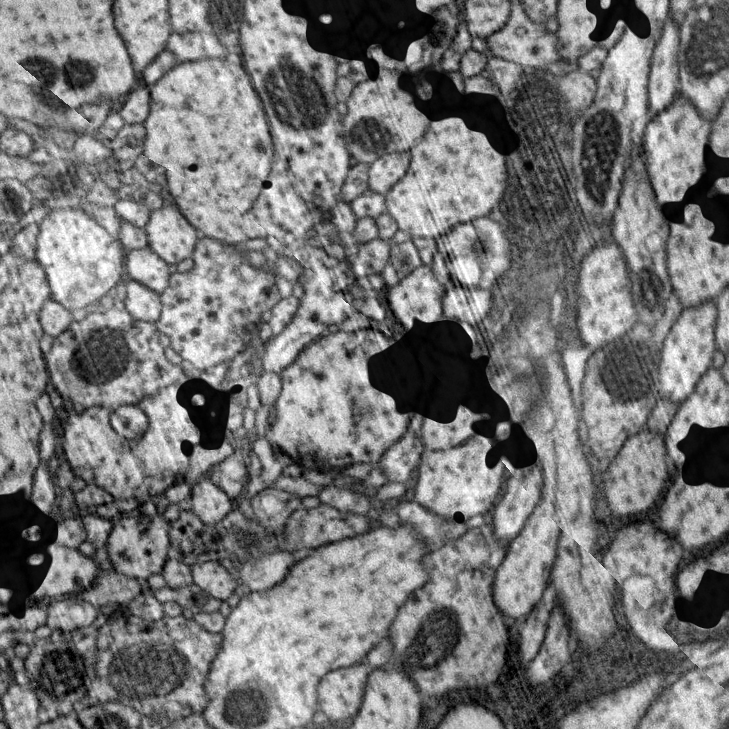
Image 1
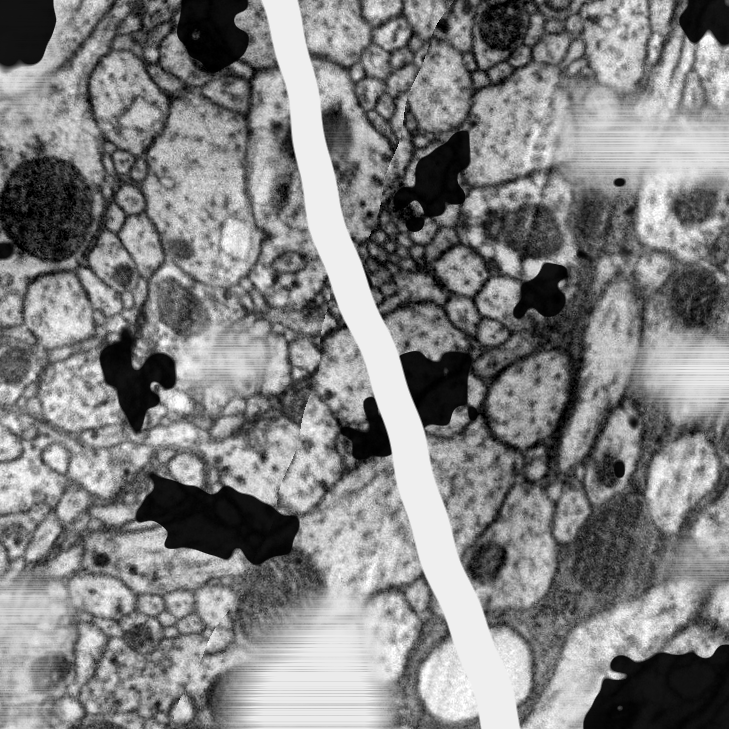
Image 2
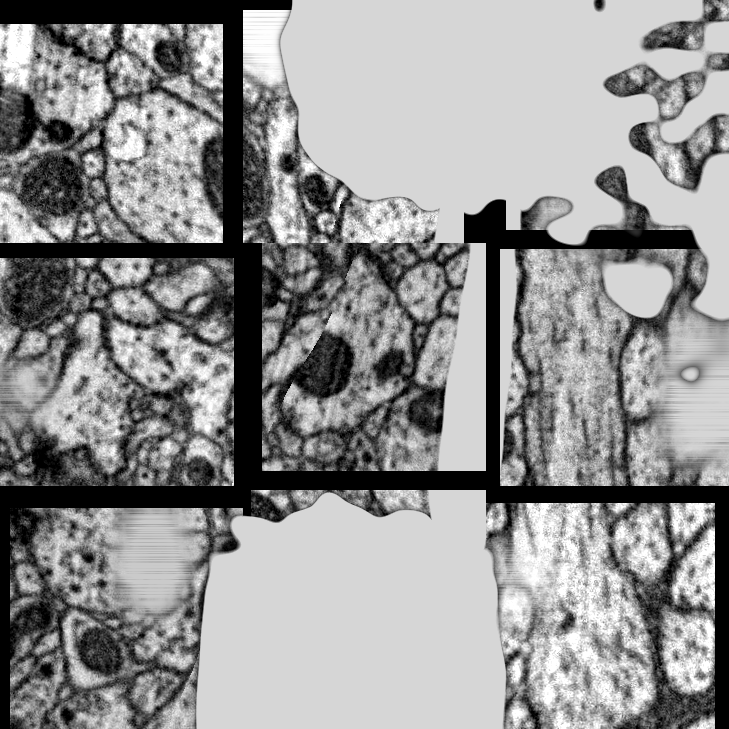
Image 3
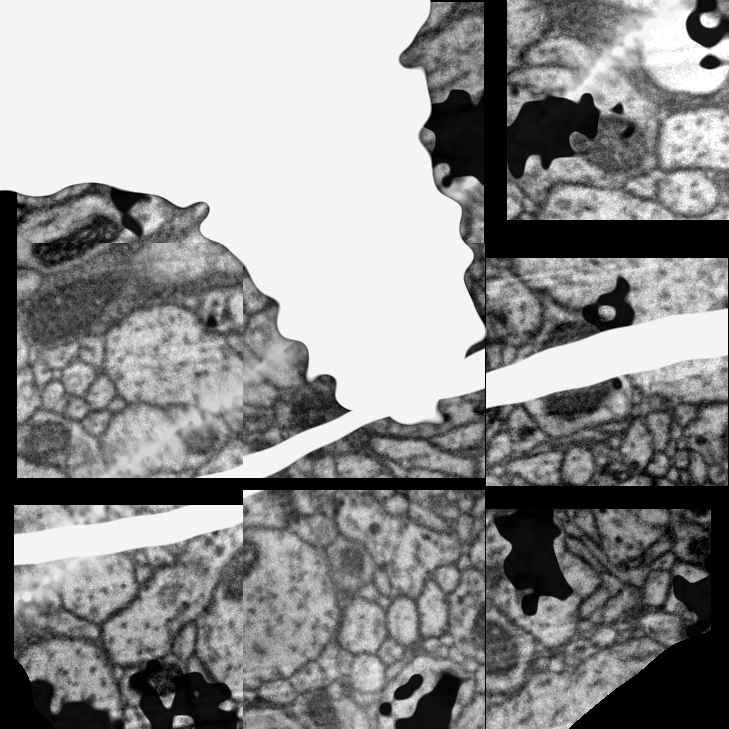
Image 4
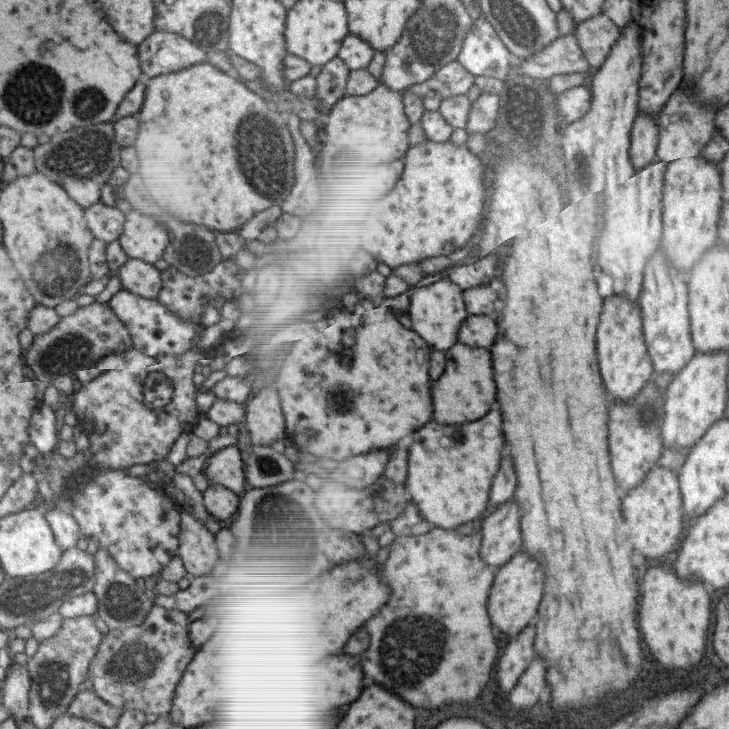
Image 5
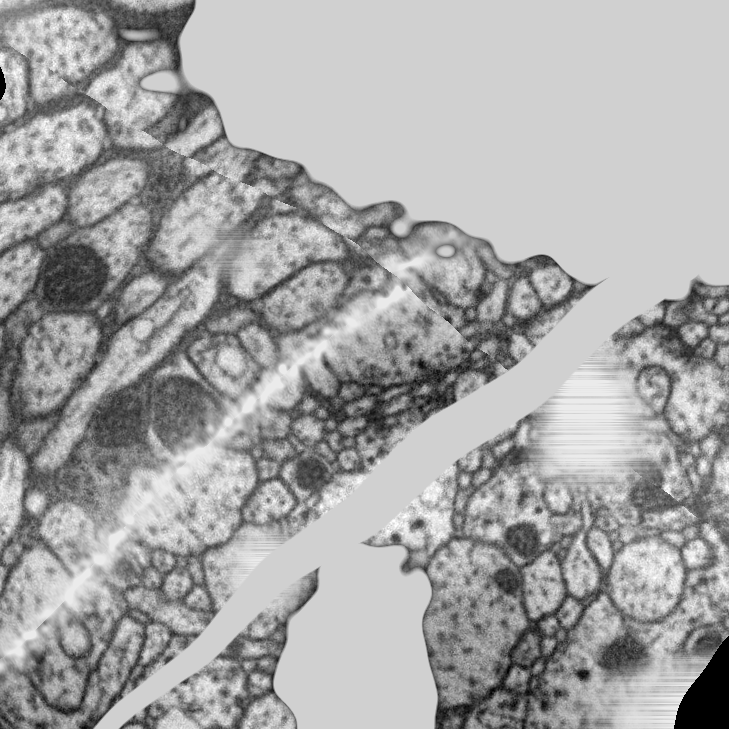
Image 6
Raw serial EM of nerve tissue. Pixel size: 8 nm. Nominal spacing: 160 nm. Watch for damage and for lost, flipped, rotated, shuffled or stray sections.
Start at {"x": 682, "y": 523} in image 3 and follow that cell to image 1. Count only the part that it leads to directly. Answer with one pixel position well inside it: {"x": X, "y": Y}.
{"x": 710, "y": 410}

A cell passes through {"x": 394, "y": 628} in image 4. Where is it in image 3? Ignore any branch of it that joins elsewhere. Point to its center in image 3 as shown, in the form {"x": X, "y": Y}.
{"x": 133, "y": 305}

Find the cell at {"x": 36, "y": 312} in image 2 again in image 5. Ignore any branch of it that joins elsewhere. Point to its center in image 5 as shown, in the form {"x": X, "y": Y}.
{"x": 46, "y": 233}

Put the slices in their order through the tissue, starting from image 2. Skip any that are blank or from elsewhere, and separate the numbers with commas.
2, 6, 1, 4, 5, 3

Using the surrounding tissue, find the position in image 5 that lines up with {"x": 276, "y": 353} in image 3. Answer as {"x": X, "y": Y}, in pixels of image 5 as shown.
{"x": 297, "y": 349}

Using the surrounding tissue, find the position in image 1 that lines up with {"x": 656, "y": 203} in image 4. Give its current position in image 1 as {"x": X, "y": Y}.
{"x": 343, "y": 662}

